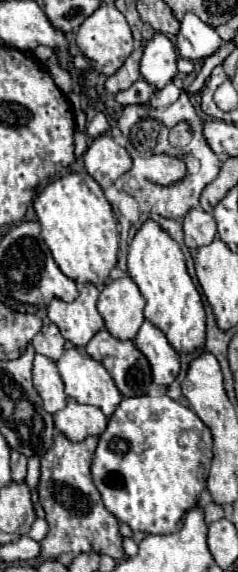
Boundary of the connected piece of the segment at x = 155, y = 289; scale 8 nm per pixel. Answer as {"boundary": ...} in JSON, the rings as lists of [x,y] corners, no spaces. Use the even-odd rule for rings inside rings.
{"boundary":[[[145,220],[129,244],[127,272],[145,298],[145,318],[159,326],[177,352],[191,352],[205,344],[205,310],[191,282],[179,244],[155,220]]]}

